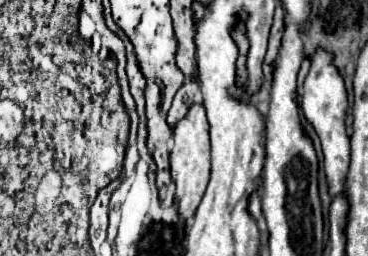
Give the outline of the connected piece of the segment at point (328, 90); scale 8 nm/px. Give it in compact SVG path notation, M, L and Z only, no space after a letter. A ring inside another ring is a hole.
M316 51L312 59L310 73L304 81L304 93L302 93L302 111L306 121L314 127L316 135L322 143L324 153L324 173L328 183L328 193L338 195L342 191L342 177L346 177L346 165L350 161L350 139L344 129L344 117L346 117L348 97L344 81L338 73L338 69L332 65L332 55L326 51Z

